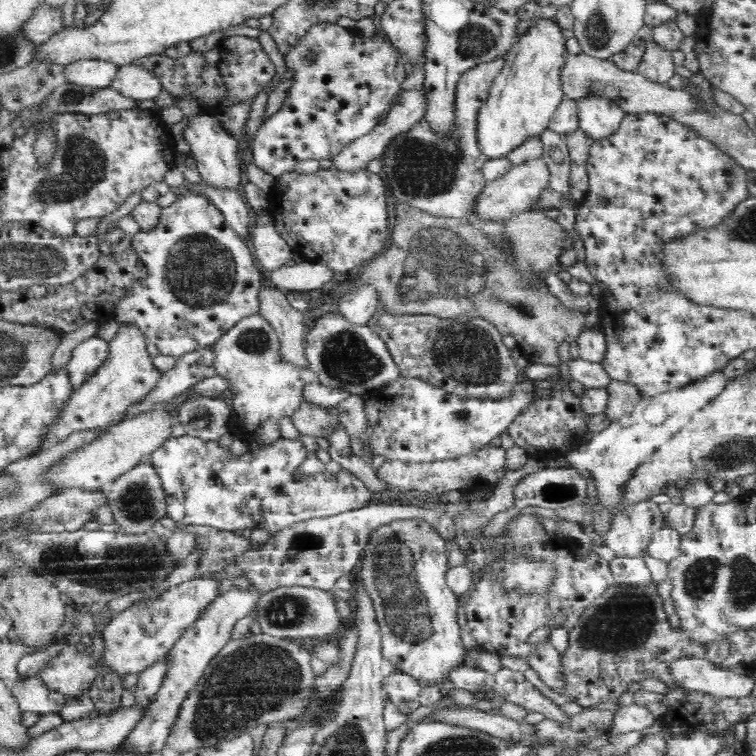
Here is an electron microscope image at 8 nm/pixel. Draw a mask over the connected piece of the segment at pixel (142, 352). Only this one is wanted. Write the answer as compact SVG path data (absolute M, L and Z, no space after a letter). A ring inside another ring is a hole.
M133 322L120 324L118 333L109 341L106 361L86 384L72 391L70 400L58 415L59 419L51 424L47 434L49 437L35 454L52 448L72 432L116 425L134 402L142 400L148 392L152 392L152 388L160 381L161 373L153 368L153 356L146 349L146 340L140 327Z

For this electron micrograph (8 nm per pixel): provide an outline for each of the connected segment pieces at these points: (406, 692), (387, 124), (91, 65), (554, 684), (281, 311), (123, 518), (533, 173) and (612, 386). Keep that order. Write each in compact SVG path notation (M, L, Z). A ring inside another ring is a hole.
M396 670L384 677L383 690L387 692L390 702L405 716L421 706L419 701L420 682L402 671Z
M405 90L400 91L396 97L395 103L390 107L390 110L384 116L383 121L378 123L372 132L352 140L350 144L346 144L340 154L336 154L332 159L332 164L338 171L353 173L357 170L368 169L368 163L372 160L380 159L383 152L388 148L388 145L403 132L408 132L416 123L424 119L426 112L426 97L424 90L418 91Z
M79 60L65 66L68 83L94 88L110 87L117 72L118 66L101 60Z
M548 638L538 643L527 658L529 667L533 668L539 678L553 691L560 690L564 684L560 677L560 656L558 649Z
M265 283L259 292L260 312L277 332L281 340L281 356L285 362L310 370L310 362L305 353L306 331L304 312L290 306L286 293Z
M149 460L140 462L134 468L113 480L111 491L107 494L107 501L113 514L113 522L117 525L117 530L122 532L129 532L130 534L151 533L151 529L156 522L167 517L166 495L164 494L160 477Z
M534 158L519 165L513 165L508 172L499 179L491 180L486 183L483 193L476 201L475 211L481 218L488 220L508 220L512 219L520 212L526 212L534 206L540 198L542 191L549 187L550 172L548 164L541 158Z
M611 380L606 387L609 401L605 414L611 422L628 416L635 409L635 406L644 400L637 385L631 382Z

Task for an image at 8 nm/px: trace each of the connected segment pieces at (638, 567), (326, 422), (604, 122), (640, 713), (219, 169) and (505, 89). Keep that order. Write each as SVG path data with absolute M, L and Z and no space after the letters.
M615 557L609 565L616 584L645 587L653 582L643 557Z
M309 400L301 402L300 408L291 416L295 427L308 436L327 436L338 427L343 427L336 414L328 414L326 406L312 404Z
M596 95L577 100L579 128L594 141L608 139L620 128L625 112L618 103Z
M628 704L624 708L618 708L614 716L611 735L624 735L632 731L641 732L646 728L656 727L659 721L656 721L654 714L638 704Z
M199 112L193 117L185 119L188 120L188 125L184 129L184 138L191 147L190 154L196 160L196 172L201 176L200 183L204 183L206 187L236 189L236 191L242 192L244 180L238 139L234 139L223 129L215 113Z
M537 18L535 26L530 27L519 42L512 45L505 56L505 63L500 74L494 79L488 98L476 116L476 141L478 147L487 159L502 158L508 156L515 148L518 148L527 138L539 136L548 128L555 110L563 99L562 87L560 87L560 70L564 66L566 38L561 28L552 18Z

